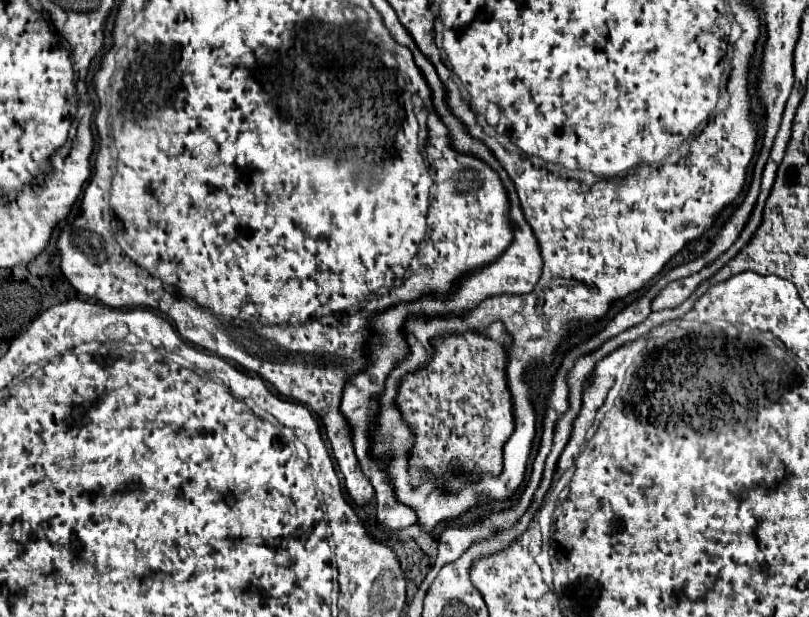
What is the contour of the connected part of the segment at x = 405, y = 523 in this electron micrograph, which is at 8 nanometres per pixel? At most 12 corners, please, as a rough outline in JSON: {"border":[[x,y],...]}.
{"border":[[362,468],[376,490],[376,528],[398,532],[416,522],[412,508],[394,500],[384,470]]}

